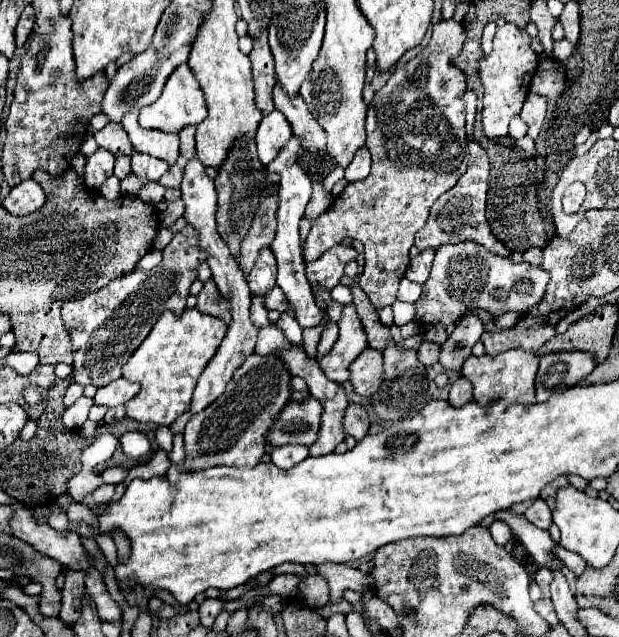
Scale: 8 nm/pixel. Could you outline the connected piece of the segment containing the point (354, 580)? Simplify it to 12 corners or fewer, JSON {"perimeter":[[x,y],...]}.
{"perimeter":[[321,564],[331,602],[345,590],[369,590],[371,574],[349,564]]}

